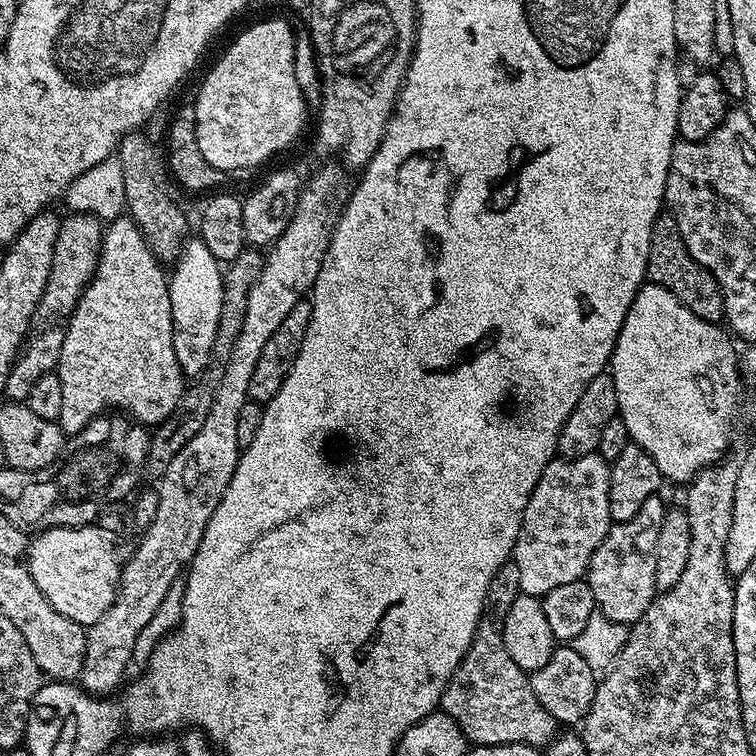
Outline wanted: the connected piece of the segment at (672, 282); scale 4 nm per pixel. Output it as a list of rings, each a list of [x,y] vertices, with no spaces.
[[[670,214],[659,216],[652,227],[646,276],[651,283],[670,290],[670,294],[674,294],[686,310],[698,314],[698,318],[711,324],[720,324],[724,320],[724,295],[718,282],[692,257],[690,250],[686,250],[676,219]]]

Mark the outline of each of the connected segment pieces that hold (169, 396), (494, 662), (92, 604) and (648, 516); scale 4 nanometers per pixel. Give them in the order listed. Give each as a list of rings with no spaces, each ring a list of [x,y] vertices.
[[[123,214],[107,221],[102,232],[96,273],[85,286],[64,328],[62,358],[58,369],[62,382],[62,414],[58,423],[65,437],[77,436],[95,416],[109,410],[129,412],[124,414],[133,421],[155,426],[161,424],[178,406],[186,387],[186,377],[178,366],[178,358],[174,358],[169,277],[160,268],[163,268],[161,261],[150,250],[142,230],[131,216]]]
[[[507,560],[494,574],[490,582],[490,591],[480,615],[480,624],[476,627],[474,638],[470,642],[470,650],[452,672],[450,682],[440,699],[440,708],[447,716],[454,718],[454,722],[462,730],[462,734],[473,745],[482,744],[529,744],[531,748],[543,749],[552,743],[558,735],[558,722],[538,698],[534,698],[534,690],[529,677],[520,669],[518,662],[506,654],[504,645],[504,623],[506,614],[510,614],[510,605],[514,598],[521,595],[518,582],[518,566],[515,560]]]
[[[46,528],[31,541],[26,553],[26,567],[38,582],[38,590],[46,594],[50,606],[58,614],[66,614],[74,622],[90,626],[110,610],[116,593],[120,591],[122,561],[118,544],[104,528]]]
[[[657,494],[646,498],[634,518],[621,524],[613,523],[588,563],[586,579],[599,615],[619,624],[635,624],[658,595],[654,582],[654,554],[658,546],[658,530],[662,530],[666,511],[662,497]]]

